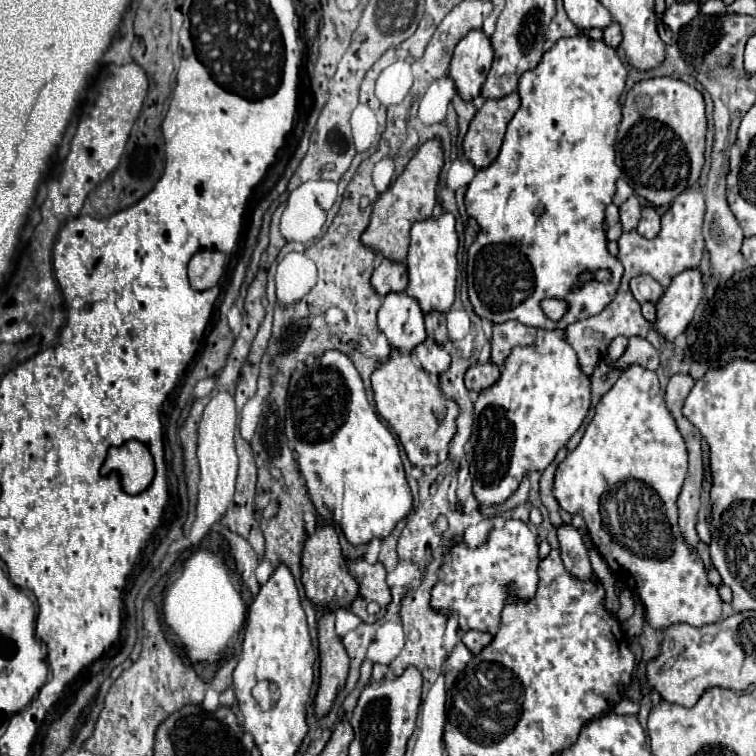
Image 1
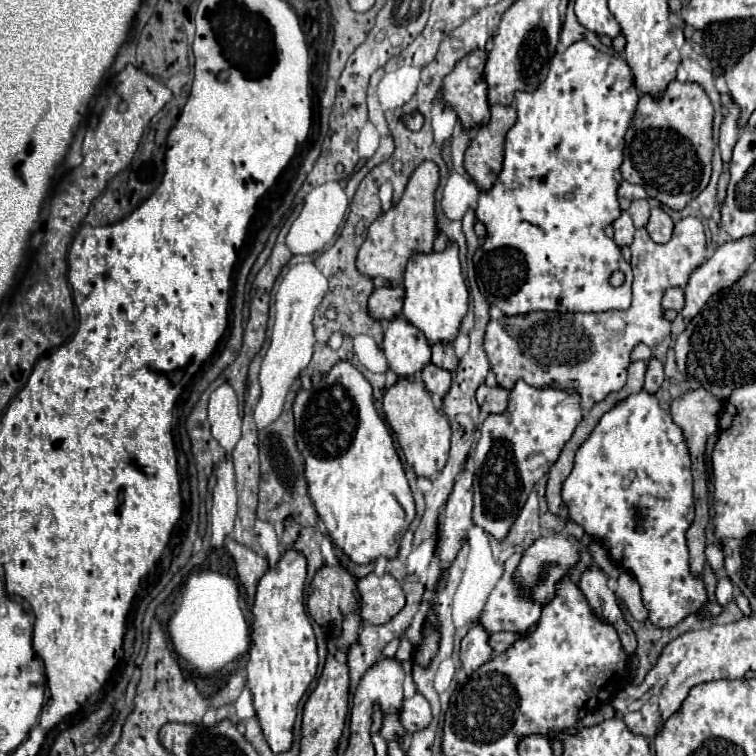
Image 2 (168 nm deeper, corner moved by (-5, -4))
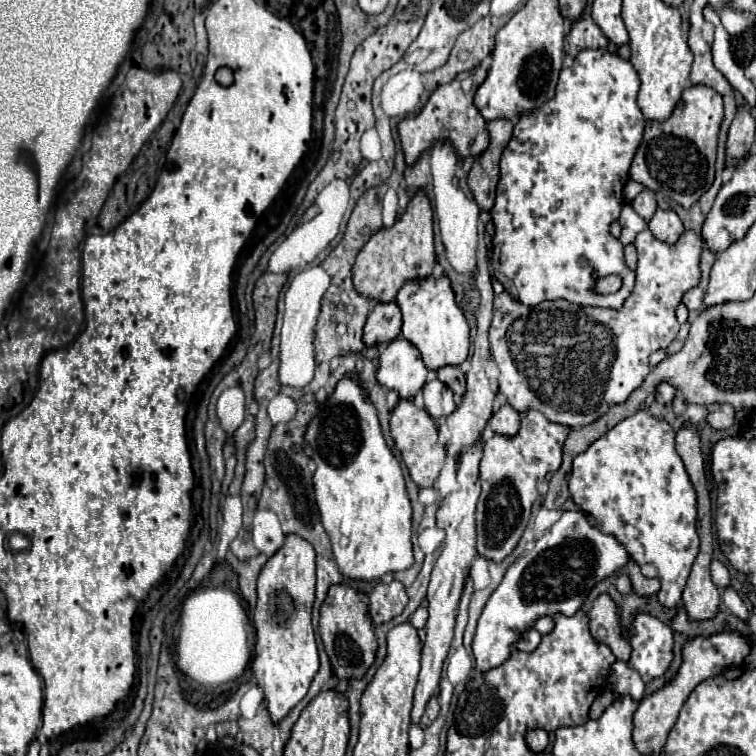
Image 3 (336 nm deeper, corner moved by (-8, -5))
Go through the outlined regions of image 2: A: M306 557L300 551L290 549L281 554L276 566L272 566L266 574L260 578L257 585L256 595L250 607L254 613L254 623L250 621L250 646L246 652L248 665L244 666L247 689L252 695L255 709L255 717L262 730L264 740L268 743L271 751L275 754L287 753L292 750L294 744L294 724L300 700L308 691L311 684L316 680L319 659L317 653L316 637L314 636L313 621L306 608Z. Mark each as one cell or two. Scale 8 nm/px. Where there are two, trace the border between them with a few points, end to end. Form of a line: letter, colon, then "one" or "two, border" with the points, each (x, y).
A: one

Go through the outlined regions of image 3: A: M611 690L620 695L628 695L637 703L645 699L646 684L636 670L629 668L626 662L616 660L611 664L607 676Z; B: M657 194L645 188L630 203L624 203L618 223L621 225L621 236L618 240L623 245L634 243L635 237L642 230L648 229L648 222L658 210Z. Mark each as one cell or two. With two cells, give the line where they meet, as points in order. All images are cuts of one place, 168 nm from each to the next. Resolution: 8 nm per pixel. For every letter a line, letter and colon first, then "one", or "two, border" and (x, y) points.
A: one
B: two, border (630, 202), (631, 207), (647, 223)

